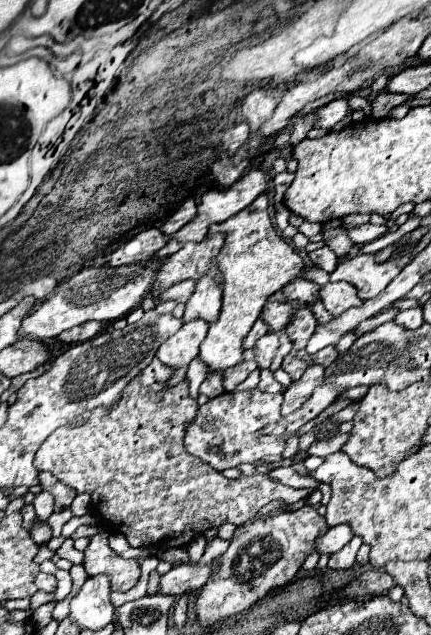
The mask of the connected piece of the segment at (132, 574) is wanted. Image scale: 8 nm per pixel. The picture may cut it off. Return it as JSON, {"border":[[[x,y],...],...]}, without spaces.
{"border":[[[97,533],[91,537],[85,549],[83,567],[87,575],[107,575],[111,591],[129,591],[135,587],[141,575],[141,565],[135,559],[119,557],[107,543],[107,533]]]}

